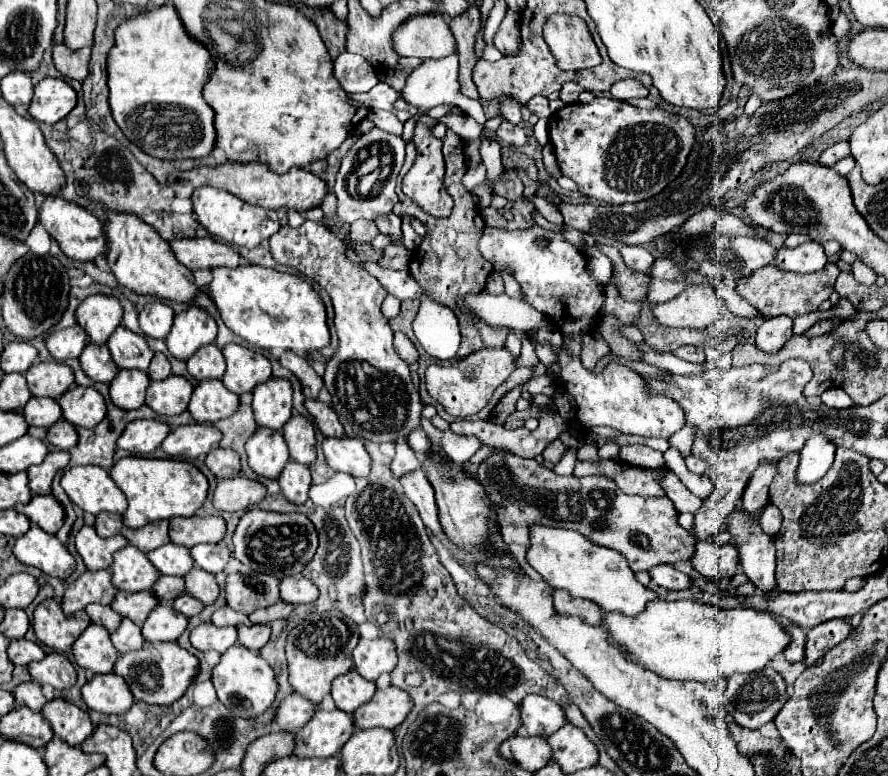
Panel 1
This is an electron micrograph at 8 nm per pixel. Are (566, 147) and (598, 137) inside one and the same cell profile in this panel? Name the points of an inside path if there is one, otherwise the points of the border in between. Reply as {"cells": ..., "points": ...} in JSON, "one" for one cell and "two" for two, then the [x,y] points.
{"cells":"one","points":[[581,154]]}

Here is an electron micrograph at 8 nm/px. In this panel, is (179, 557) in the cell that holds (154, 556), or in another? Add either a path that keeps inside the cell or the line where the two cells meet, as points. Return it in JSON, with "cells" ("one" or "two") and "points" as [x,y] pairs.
{"cells":"one","points":[[163,549]]}

